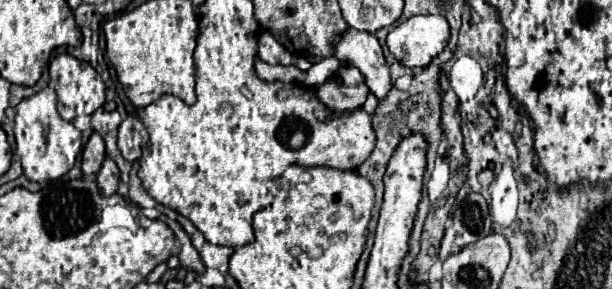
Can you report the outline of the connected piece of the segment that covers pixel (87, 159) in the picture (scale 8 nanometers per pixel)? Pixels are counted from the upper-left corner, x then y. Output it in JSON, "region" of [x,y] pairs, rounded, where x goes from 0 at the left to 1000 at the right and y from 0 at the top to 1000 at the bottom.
{"region":[[[150,460],[144,495],[137,502],[134,522],[134,592],[137,606],[157,606],[163,592],[167,557],[173,550],[173,509],[170,481],[160,460]]]}

